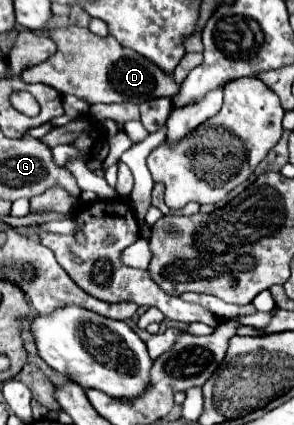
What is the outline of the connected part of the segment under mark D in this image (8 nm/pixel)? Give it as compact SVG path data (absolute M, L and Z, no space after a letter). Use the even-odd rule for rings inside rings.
M50 27L50 39L56 43L56 53L42 65L30 67L22 73L26 83L48 83L62 95L76 95L86 103L142 103L154 97L172 97L178 91L170 73L152 65L146 57L132 49L124 49L116 39L98 37L84 27Z

